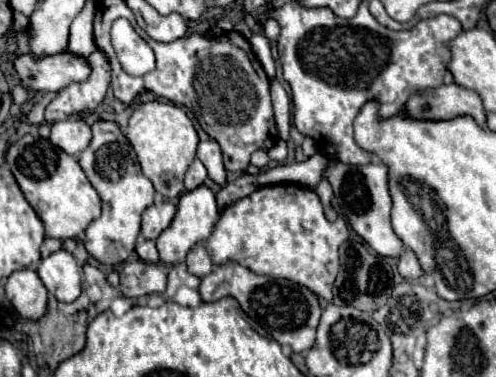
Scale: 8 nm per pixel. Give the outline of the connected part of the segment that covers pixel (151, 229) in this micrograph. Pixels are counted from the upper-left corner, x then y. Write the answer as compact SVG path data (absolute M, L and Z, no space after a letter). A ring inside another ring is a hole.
M157 202L153 206L149 206L143 212L143 222L141 222L141 234L147 240L155 240L173 220L175 216L175 204L171 202Z

